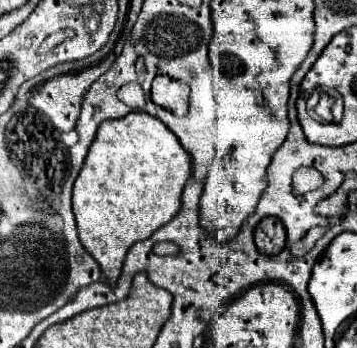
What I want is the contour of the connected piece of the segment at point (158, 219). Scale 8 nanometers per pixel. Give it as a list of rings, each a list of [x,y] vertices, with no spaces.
[[[129,112],[123,118],[107,120],[99,126],[97,136],[73,186],[73,212],[77,220],[79,240],[101,266],[101,272],[109,286],[117,284],[127,250],[135,242],[147,240],[157,228],[167,224],[181,210],[181,192],[189,176],[189,154],[183,150],[177,136],[161,120],[149,116],[147,112]]]

